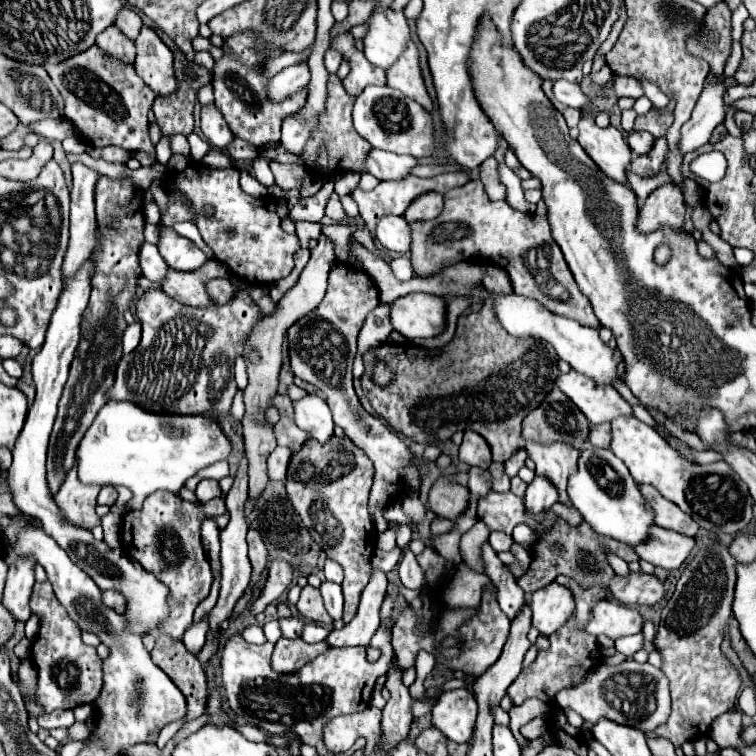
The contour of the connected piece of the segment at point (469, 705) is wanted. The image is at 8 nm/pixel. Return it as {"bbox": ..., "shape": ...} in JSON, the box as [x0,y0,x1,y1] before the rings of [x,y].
{"bbox":[432,690,478,742],"shape":[[[470,690],[442,692],[432,708],[432,724],[454,742],[468,742],[474,732],[478,704]]]}

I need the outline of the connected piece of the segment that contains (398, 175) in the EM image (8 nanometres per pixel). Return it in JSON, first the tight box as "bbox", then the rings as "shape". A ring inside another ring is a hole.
{"bbox":[366,150,418,180],"shape":[[[372,150],[366,160],[366,170],[378,180],[404,180],[418,164],[414,156],[398,156],[386,150]]]}

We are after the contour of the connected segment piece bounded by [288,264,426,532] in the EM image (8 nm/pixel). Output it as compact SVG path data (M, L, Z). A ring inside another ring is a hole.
M334 264L330 270L328 292L324 300L312 312L308 312L304 318L300 318L288 328L288 344L294 376L306 380L308 384L314 384L318 390L326 394L328 406L334 414L334 424L340 426L344 434L372 460L376 474L370 490L368 510L370 520L374 520L374 528L378 532L384 532L388 528L388 522L382 518L382 510L398 502L400 494L404 494L406 466L414 466L420 478L424 476L426 466L416 464L410 448L388 426L384 426L378 418L370 416L362 408L352 386L352 364L358 350L358 334L368 312L378 304L378 290L374 288L366 272L354 266Z

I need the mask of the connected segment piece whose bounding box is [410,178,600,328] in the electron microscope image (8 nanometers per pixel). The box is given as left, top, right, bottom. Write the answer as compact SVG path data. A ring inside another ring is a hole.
M472 178L468 184L452 188L444 194L444 210L438 218L428 222L412 222L412 268L420 278L436 274L446 260L485 260L506 272L512 280L514 292L538 300L548 312L576 320L582 326L600 328L598 318L592 312L592 304L578 290L572 272L562 256L562 250L550 234L546 216L524 214L510 208L504 200L490 202L482 182ZM524 252L540 254L532 264L524 264ZM500 256L500 258L486 258Z

